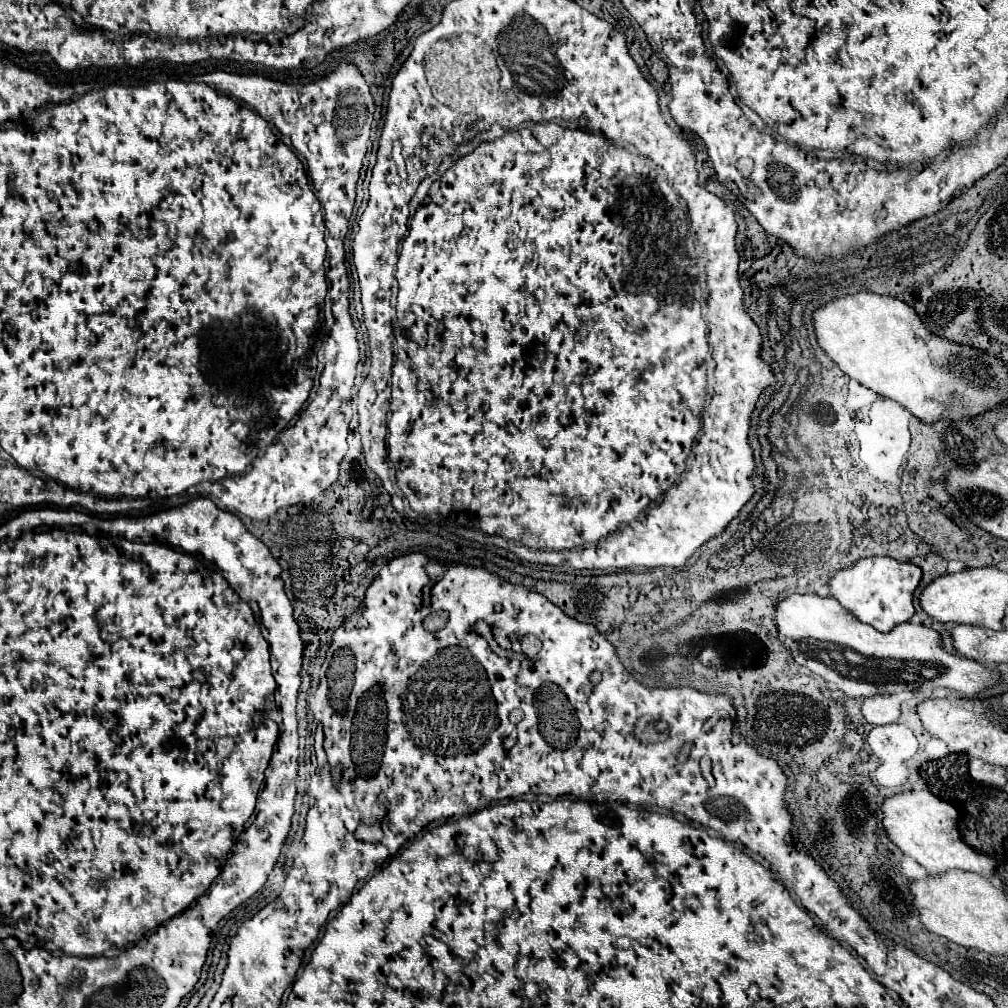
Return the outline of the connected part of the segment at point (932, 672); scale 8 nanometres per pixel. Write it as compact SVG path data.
M791 594L777 604L775 622L779 638L787 644L795 662L807 666L813 674L823 676L831 688L837 688L851 698L921 688L949 688L967 694L967 698L975 698L999 682L999 672L989 670L977 660L949 654L943 648L941 636L929 626L905 622L891 632L879 632L873 626L863 624L835 598Z

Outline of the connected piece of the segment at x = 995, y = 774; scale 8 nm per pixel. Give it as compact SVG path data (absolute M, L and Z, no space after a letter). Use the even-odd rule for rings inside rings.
M975 758L969 762L969 772L981 784L991 784L997 788L1003 788L1007 784L1007 770L1003 766L991 766Z

